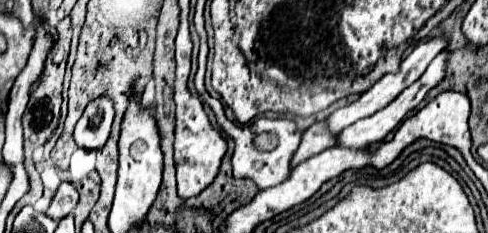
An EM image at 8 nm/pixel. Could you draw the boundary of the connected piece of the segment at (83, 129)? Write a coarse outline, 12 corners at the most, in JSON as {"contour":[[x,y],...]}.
{"contour":[[94,99],[74,129],[82,149],[100,151],[110,137],[114,107]]}

